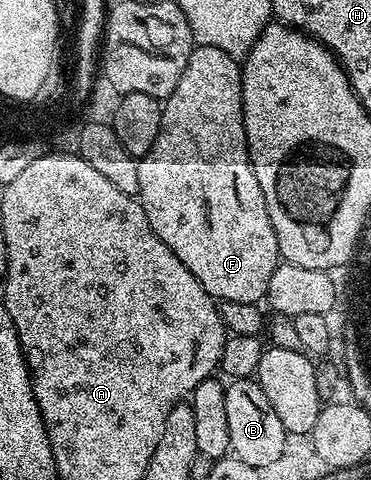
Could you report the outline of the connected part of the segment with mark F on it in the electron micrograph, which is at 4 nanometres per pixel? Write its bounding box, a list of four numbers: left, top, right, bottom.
[137,44,279,305]

